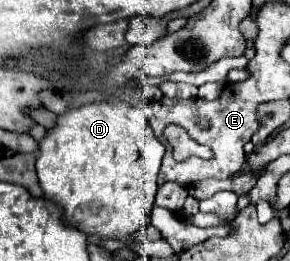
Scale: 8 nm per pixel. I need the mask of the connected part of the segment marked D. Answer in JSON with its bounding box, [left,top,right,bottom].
[36,101,164,245]

